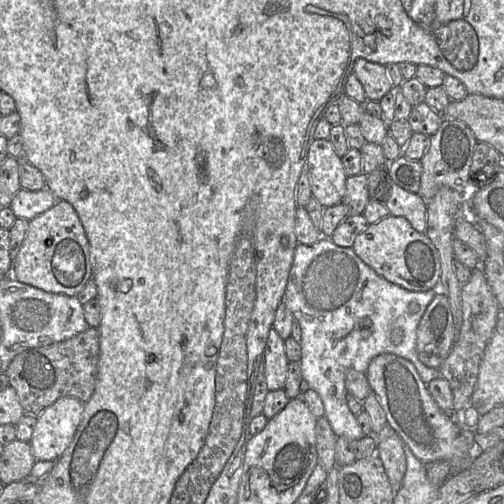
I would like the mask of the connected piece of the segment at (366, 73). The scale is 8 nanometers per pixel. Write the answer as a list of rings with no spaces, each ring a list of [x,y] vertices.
[[[358,58],[353,67],[353,74],[361,82],[367,100],[380,102],[385,94],[394,89],[386,67],[382,64]]]

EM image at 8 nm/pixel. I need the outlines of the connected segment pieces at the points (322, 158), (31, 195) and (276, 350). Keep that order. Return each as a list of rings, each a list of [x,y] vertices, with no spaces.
[[[316,139],[308,150],[307,167],[312,196],[324,207],[343,201],[346,193],[347,174],[341,157],[329,139]]]
[[[47,187],[38,191],[20,189],[13,197],[10,207],[16,218],[30,221],[51,208],[57,200]]]
[[[272,327],[264,351],[264,374],[269,391],[284,389],[285,386],[289,360],[284,341]]]

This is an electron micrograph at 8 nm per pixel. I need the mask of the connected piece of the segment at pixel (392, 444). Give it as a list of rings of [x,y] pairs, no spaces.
[[[386,425],[375,437],[377,455],[383,463],[394,492],[397,492],[402,485],[406,471],[404,443],[390,425]]]

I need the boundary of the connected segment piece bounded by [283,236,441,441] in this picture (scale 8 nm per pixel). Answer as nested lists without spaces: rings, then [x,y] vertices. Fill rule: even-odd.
[[[321,236],[313,245],[298,243],[283,302],[301,326],[299,363],[302,379],[308,388],[317,392],[322,399],[324,416],[337,437],[353,441],[365,436],[346,400],[345,376],[349,369],[366,374],[373,358],[380,354],[391,353],[412,362],[425,384],[441,376],[439,369],[427,367],[419,360],[416,349],[418,325],[437,291],[439,289],[410,291],[391,283],[362,261],[352,247],[338,246],[329,237]],[[392,330],[395,331],[395,339],[400,342],[399,344],[391,342]]]

